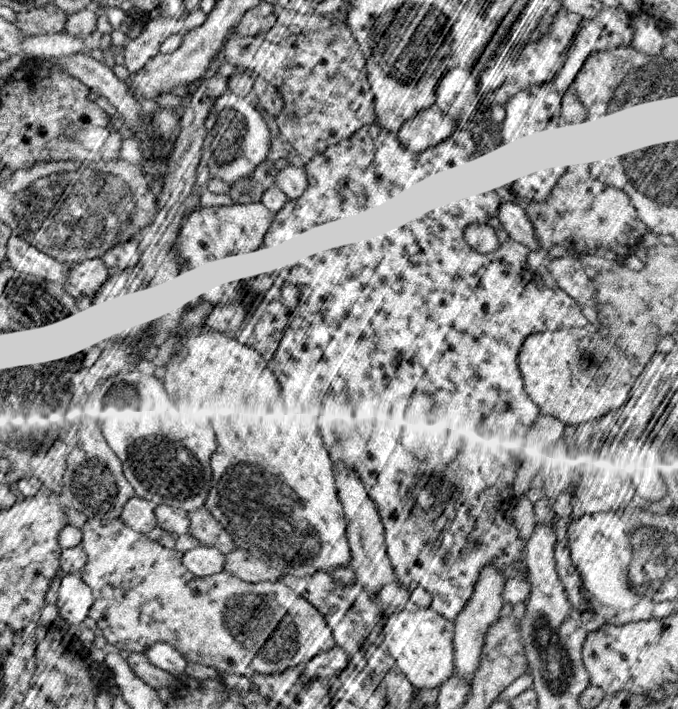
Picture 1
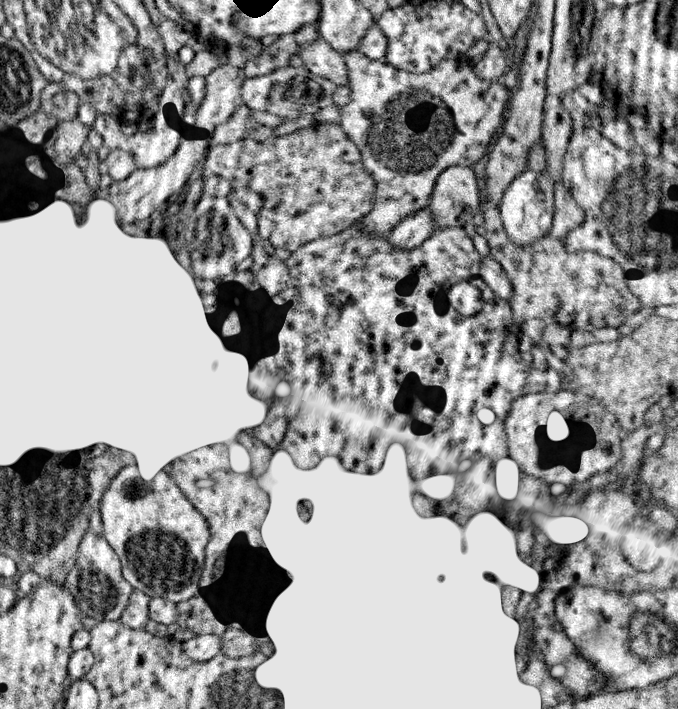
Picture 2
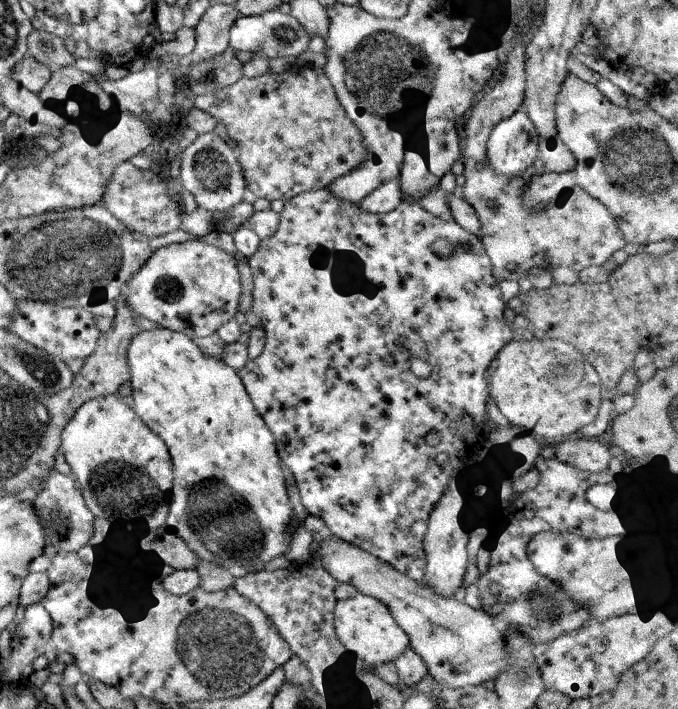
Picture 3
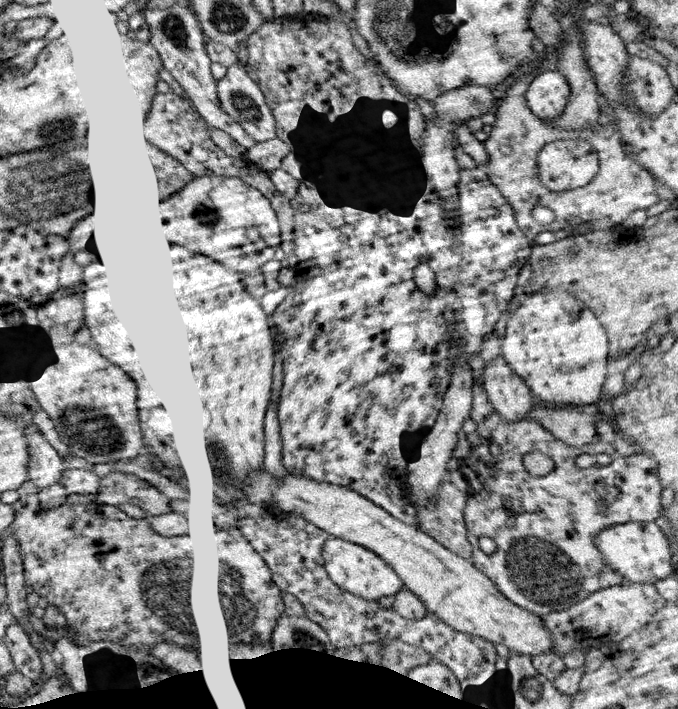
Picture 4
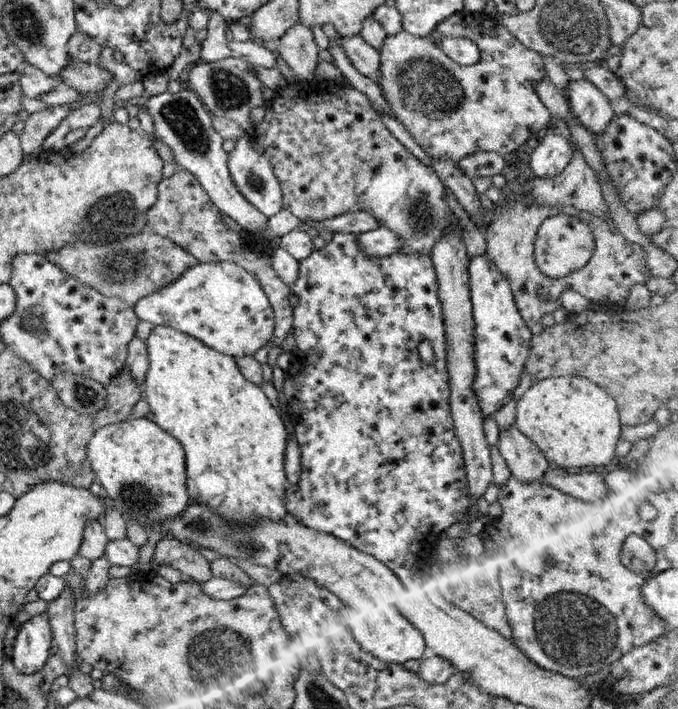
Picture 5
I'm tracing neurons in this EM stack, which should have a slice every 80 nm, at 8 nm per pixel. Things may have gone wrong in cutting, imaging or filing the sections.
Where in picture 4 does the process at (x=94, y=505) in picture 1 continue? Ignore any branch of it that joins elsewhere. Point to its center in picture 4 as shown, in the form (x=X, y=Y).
(x=44, y=464)

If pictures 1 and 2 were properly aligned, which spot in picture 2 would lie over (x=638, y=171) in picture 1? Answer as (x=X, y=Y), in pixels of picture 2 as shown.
(x=618, y=238)

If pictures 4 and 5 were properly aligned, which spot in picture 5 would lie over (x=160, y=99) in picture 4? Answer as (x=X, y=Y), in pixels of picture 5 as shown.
(x=164, y=182)

